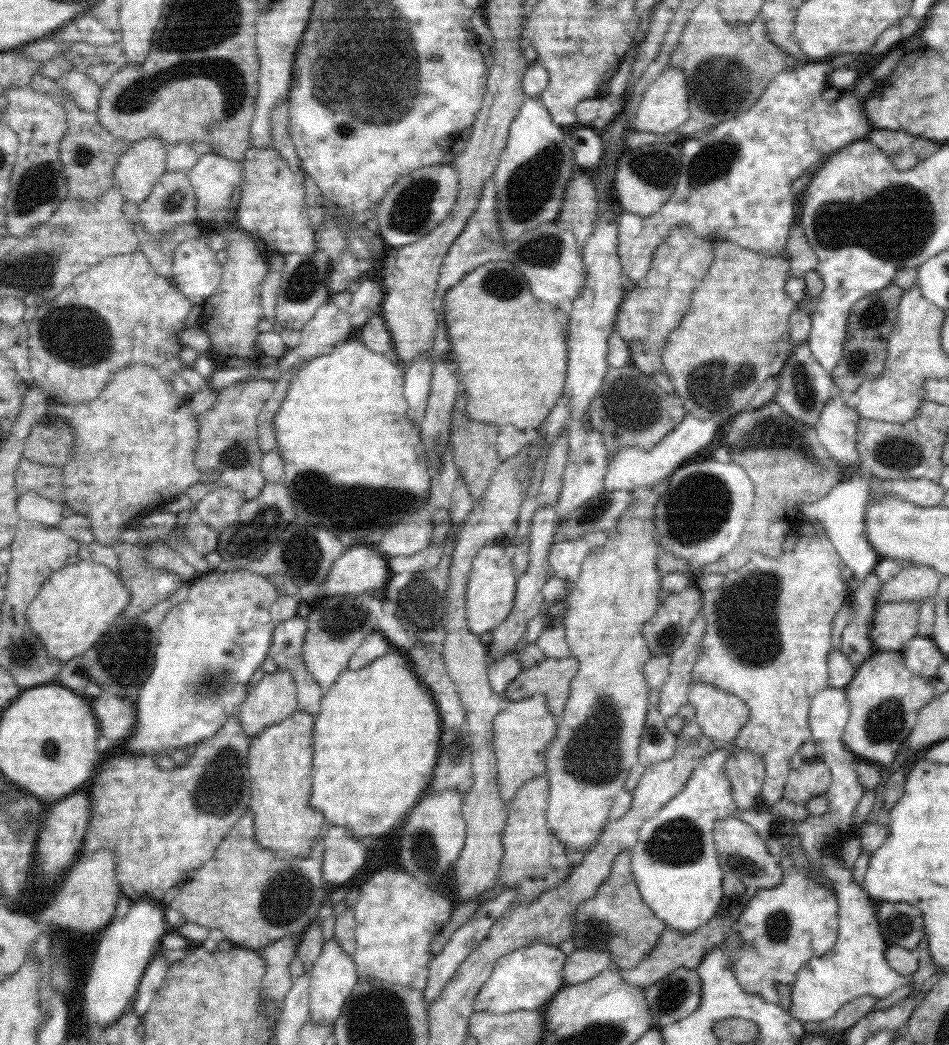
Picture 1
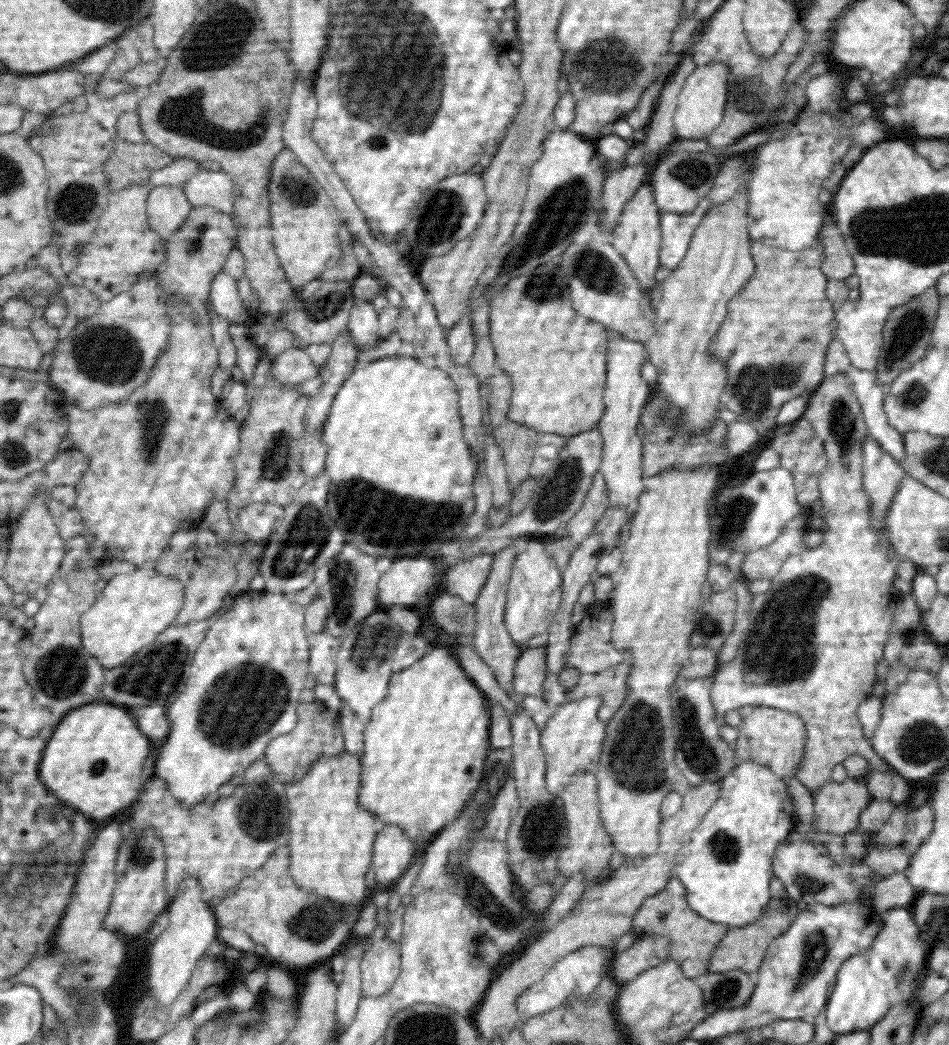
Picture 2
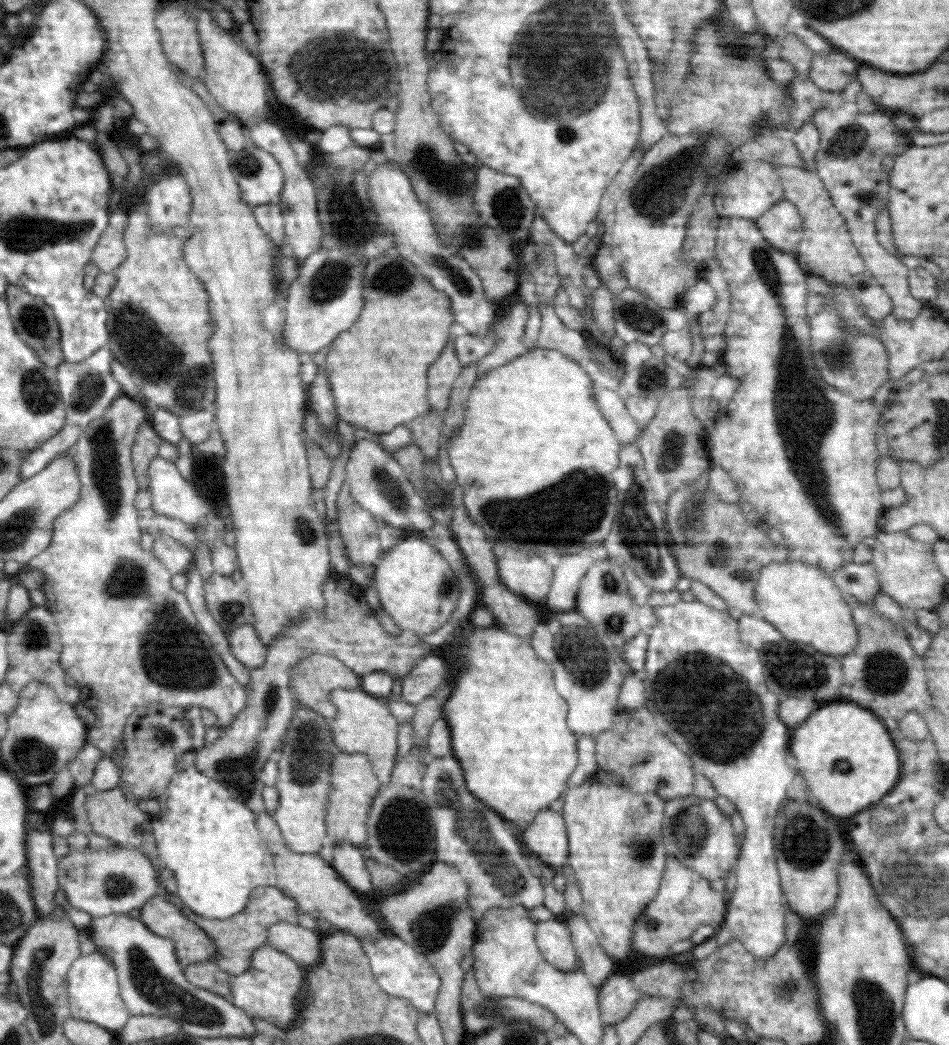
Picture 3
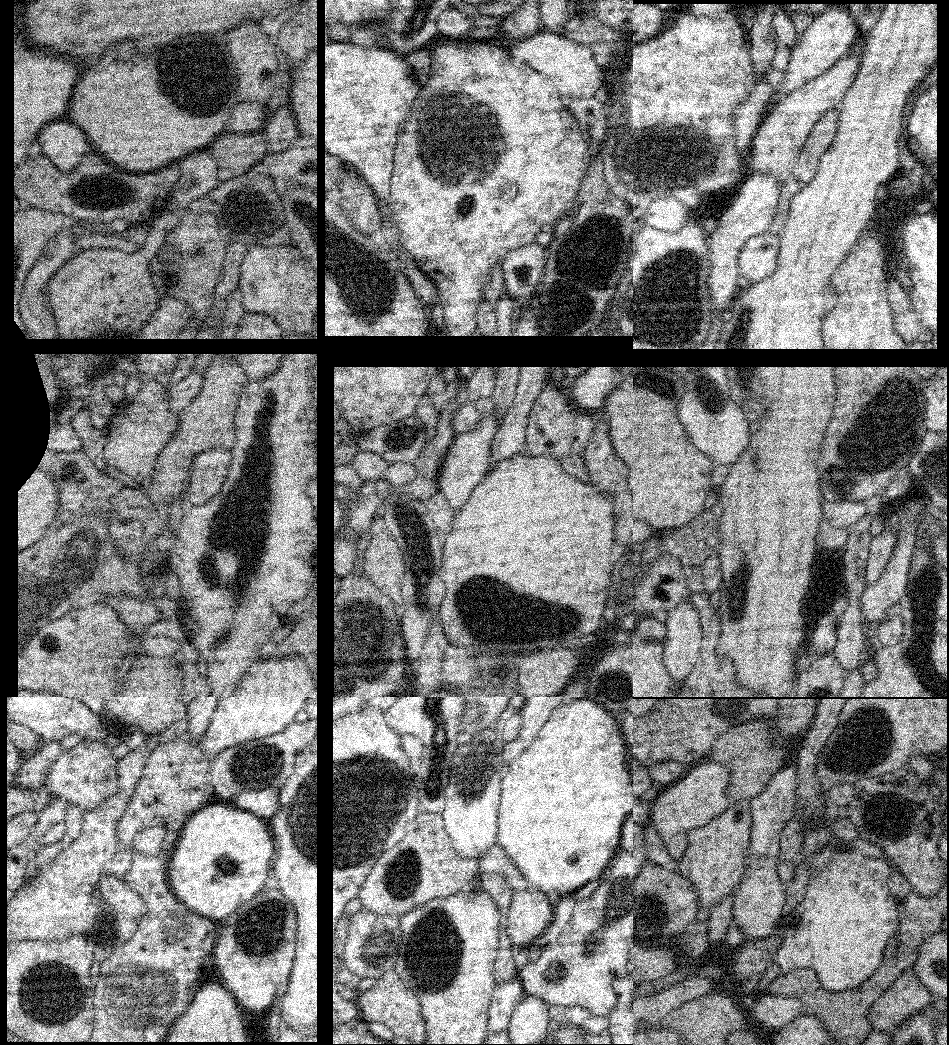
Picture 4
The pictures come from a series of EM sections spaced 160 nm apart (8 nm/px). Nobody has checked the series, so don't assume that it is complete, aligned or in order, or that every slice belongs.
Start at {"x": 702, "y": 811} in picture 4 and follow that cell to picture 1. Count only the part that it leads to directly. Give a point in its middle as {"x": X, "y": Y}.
{"x": 523, "y": 730}

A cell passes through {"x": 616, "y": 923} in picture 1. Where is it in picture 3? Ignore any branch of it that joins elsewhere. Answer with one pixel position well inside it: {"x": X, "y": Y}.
{"x": 233, "y": 938}

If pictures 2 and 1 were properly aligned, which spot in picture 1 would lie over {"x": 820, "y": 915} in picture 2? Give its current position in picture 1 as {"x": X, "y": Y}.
{"x": 778, "y": 906}

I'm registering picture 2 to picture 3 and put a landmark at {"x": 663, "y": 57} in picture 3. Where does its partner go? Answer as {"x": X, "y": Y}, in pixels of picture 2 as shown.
{"x": 285, "y": 57}

